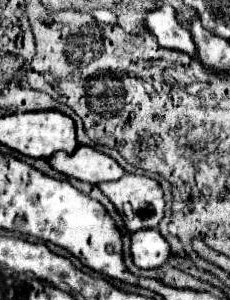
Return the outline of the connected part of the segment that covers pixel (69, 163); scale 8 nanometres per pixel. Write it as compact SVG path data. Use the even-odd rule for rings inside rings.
M79 145L73 153L53 153L47 163L51 169L57 173L63 173L67 177L75 177L79 181L97 185L103 181L117 181L123 177L123 169L117 165L115 159L109 155L89 147L89 145Z

